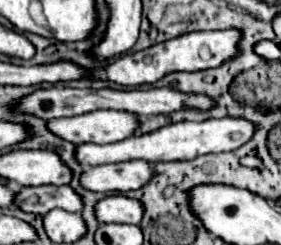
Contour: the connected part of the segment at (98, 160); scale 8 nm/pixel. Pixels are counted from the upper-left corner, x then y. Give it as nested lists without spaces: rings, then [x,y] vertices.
[[[220,118],[220,120],[204,120],[204,122],[178,122],[178,124],[166,124],[154,132],[142,134],[142,136],[130,136],[122,142],[112,144],[80,144],[74,150],[74,158],[82,166],[96,166],[96,164],[112,164],[112,162],[124,162],[124,160],[146,160],[150,164],[160,160],[194,160],[202,154],[212,152],[230,152],[248,142],[254,134],[254,126],[248,120],[242,118]]]

